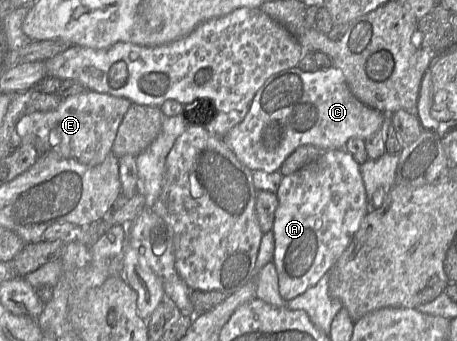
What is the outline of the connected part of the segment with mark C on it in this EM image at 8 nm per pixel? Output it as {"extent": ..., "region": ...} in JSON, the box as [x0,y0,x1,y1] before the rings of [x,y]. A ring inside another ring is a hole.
{"extent":[223,67,388,172],"region":[[[297,67],[271,75],[253,97],[246,116],[223,138],[238,160],[252,171],[279,172],[287,157],[302,145],[313,145],[323,151],[344,149],[350,138],[367,137],[379,131],[388,114],[368,107],[350,91],[342,71],[336,67],[304,72]]]}

